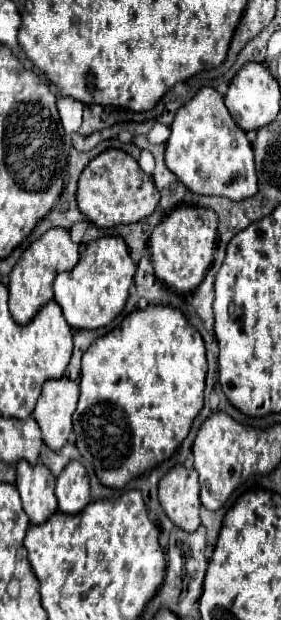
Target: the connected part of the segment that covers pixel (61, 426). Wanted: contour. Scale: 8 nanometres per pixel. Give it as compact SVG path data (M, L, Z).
M61 377L55 381L47 381L43 385L41 397L33 411L33 419L43 431L43 441L49 449L59 451L67 439L71 429L71 415L77 407L79 385Z

